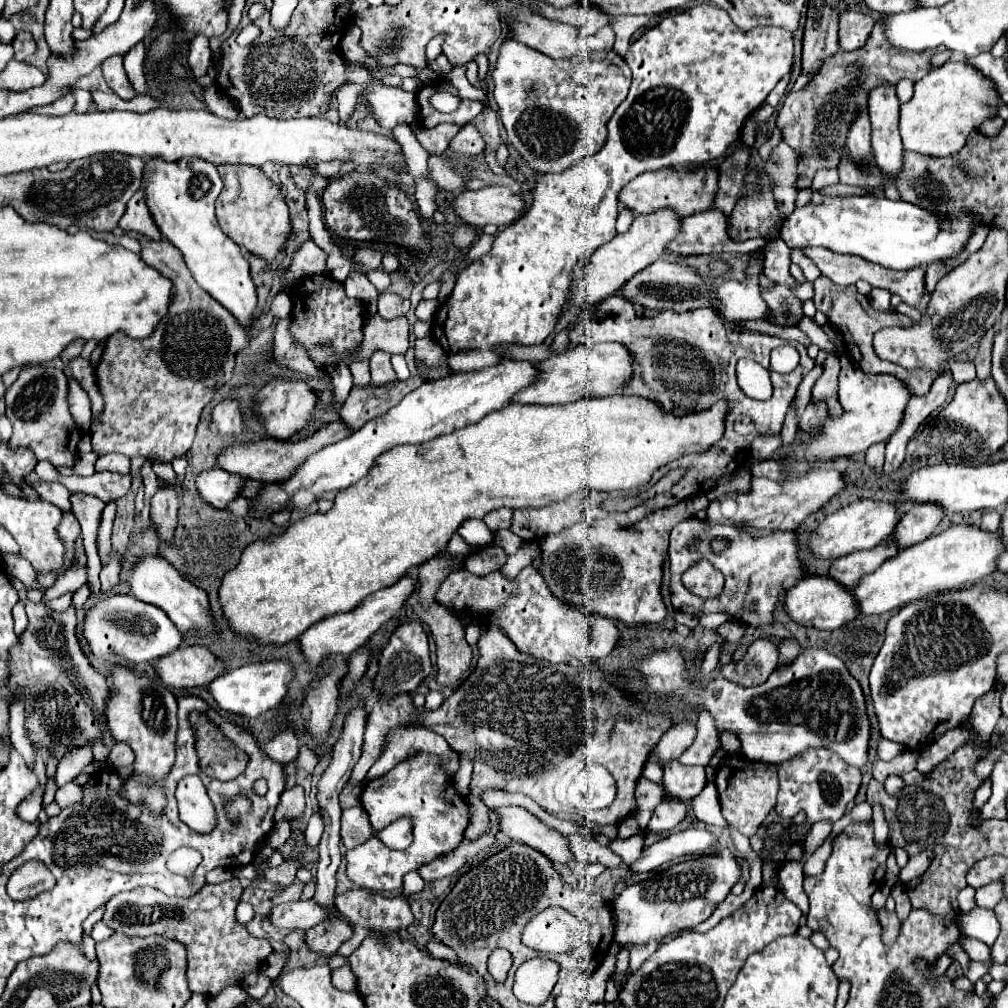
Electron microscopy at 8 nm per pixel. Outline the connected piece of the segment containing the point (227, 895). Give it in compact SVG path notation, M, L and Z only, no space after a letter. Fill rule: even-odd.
M237 877L219 885L205 885L197 895L189 899L173 899L163 895L153 887L137 887L127 893L119 893L109 899L105 905L103 921L115 931L123 935L169 935L185 943L187 947L187 983L191 993L201 993L205 997L213 997L221 993L225 987L239 983L239 977L245 971L257 969L265 957L271 955L269 941L255 939L247 933L245 927L235 923L235 907L239 903L243 887Z

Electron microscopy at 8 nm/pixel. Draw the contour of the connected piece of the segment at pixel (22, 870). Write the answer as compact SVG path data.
M30 860L11 874L6 890L11 899L23 901L53 889L55 883L56 879L44 864Z

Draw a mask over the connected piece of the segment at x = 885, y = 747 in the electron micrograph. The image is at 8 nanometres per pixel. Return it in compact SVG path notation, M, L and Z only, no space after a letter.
M883 739L877 749L879 749L879 757L883 761L891 761L893 757L897 757L897 755L901 755L905 751L905 745L895 743L895 741L889 741L889 739Z

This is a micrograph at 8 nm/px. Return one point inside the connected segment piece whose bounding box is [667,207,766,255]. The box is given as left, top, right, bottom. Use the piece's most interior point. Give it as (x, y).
(707, 233)

